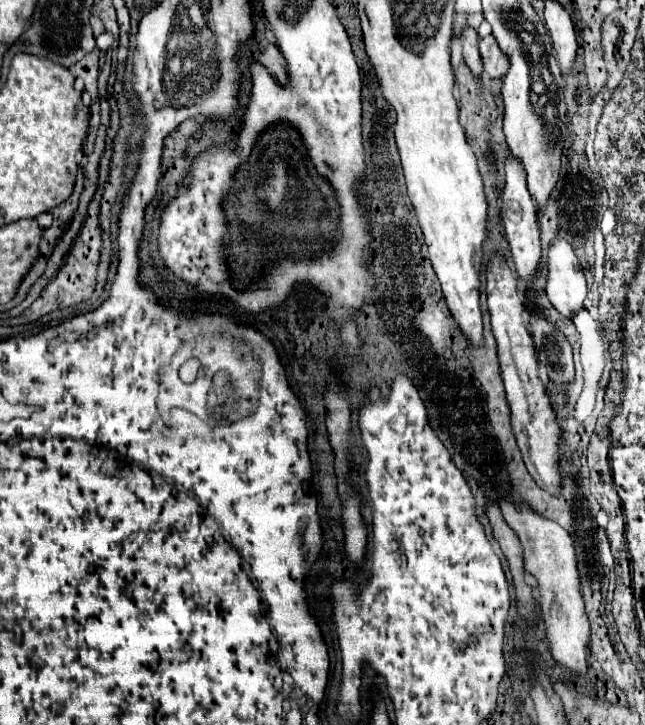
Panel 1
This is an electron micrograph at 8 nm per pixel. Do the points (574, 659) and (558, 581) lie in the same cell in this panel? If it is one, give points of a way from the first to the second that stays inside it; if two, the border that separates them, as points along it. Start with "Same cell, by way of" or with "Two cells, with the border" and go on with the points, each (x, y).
Same cell, by way of (573, 626)

